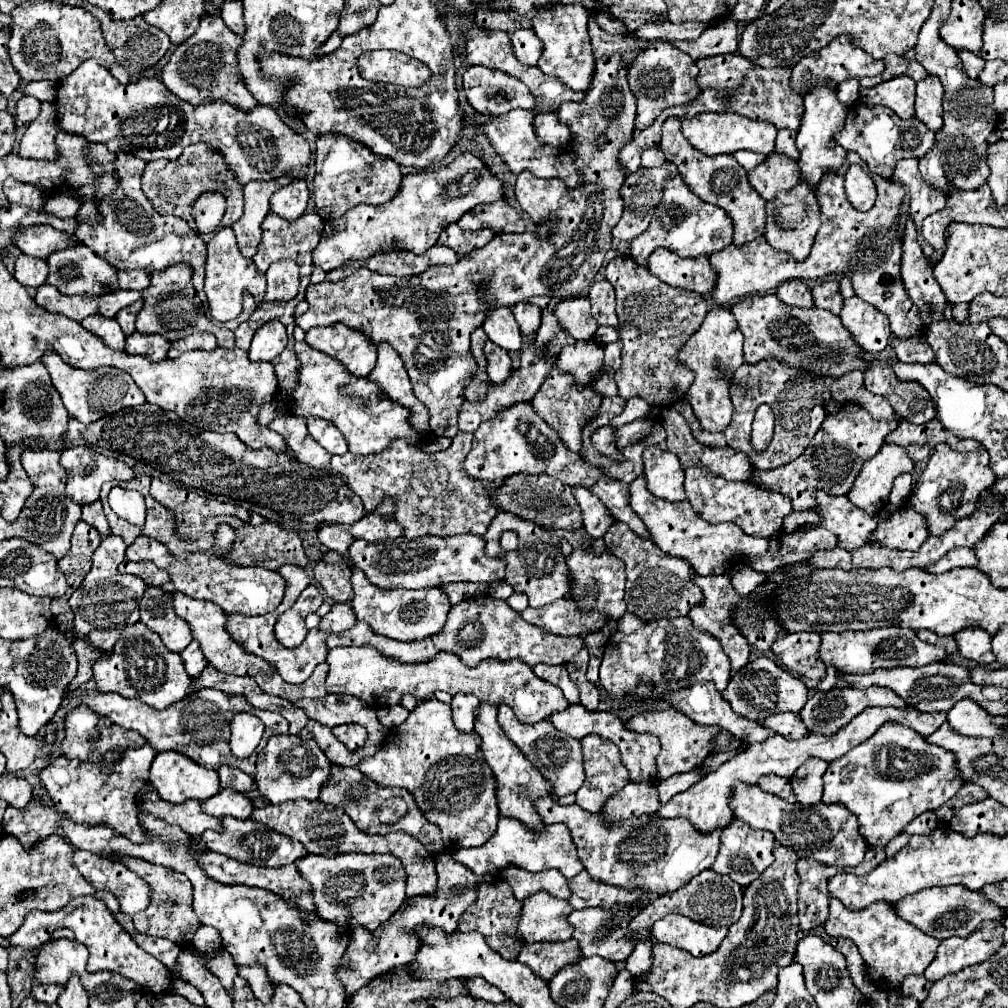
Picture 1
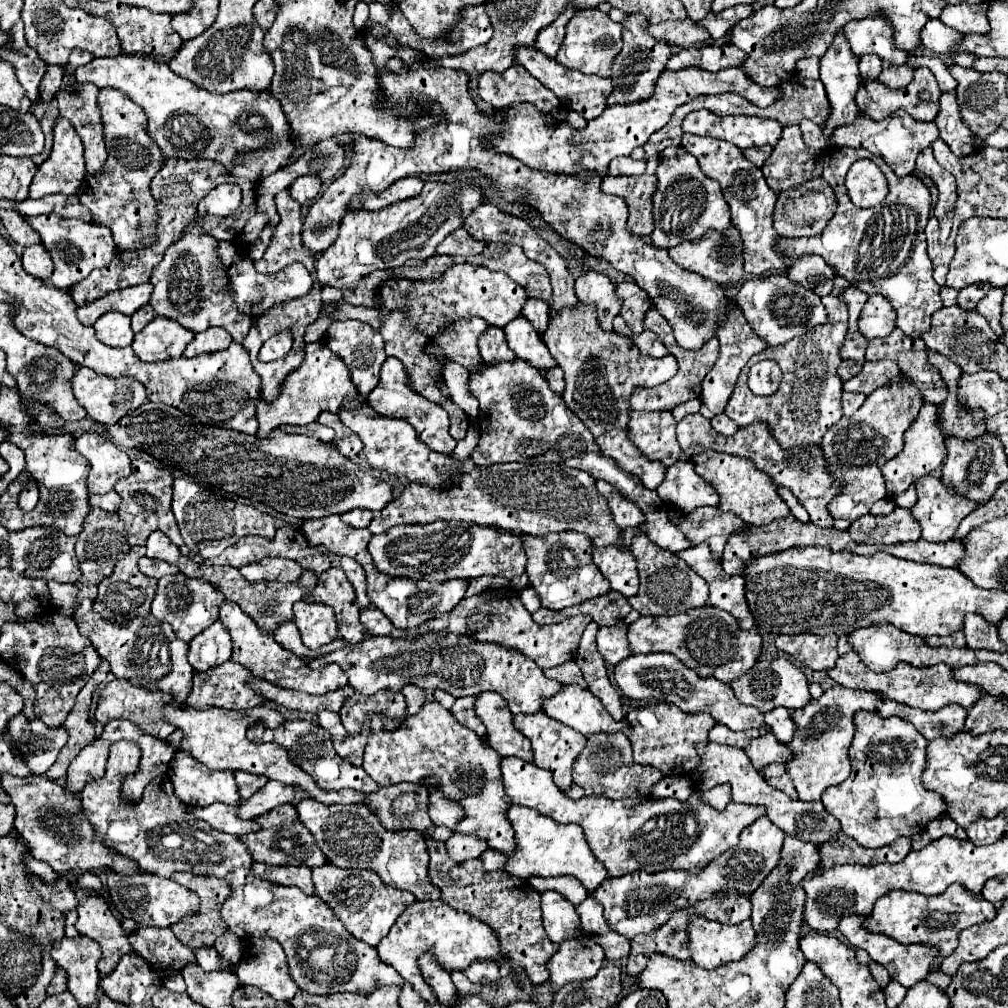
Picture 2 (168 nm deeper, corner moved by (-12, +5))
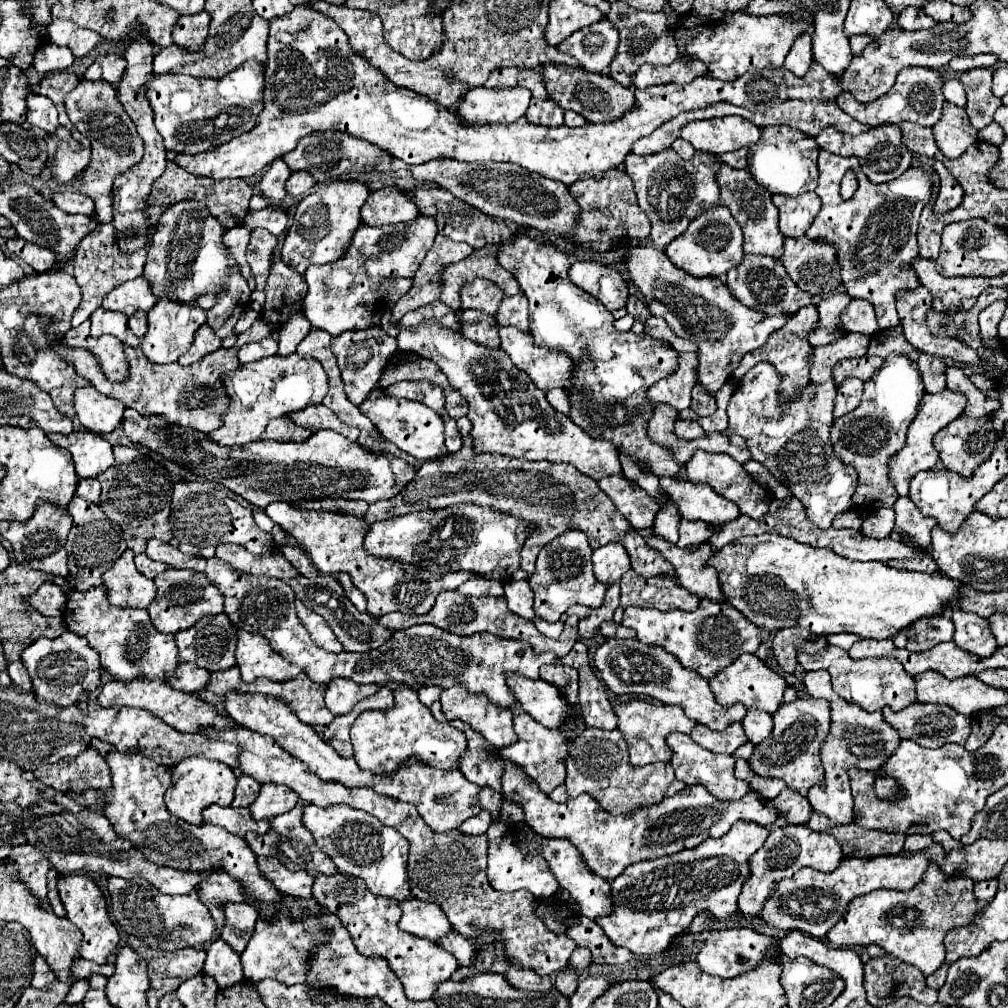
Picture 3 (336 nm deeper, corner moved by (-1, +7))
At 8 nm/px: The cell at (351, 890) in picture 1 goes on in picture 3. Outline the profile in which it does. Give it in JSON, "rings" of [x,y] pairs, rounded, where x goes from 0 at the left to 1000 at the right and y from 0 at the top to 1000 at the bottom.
{"rings":[[[315,866],[312,870],[310,878],[310,890],[323,898],[323,902],[331,902],[335,906],[335,912],[339,918],[343,918],[353,941],[363,949],[381,949],[387,953],[387,959],[391,965],[395,965],[395,971],[401,977],[403,989],[409,993],[429,991],[435,977],[454,961],[454,955],[446,945],[442,945],[435,936],[423,934],[421,931],[405,928],[395,922],[397,912],[397,900],[395,894],[387,894],[381,890],[373,890],[363,882],[363,876],[349,868],[321,868]]]}

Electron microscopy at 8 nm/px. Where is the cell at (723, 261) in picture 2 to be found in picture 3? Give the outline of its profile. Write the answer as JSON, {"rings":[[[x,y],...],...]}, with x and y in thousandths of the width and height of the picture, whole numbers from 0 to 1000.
{"rings":[[[718,203],[704,207],[696,215],[688,217],[681,231],[673,233],[661,245],[661,255],[677,269],[688,275],[714,275],[736,261],[736,227]]]}

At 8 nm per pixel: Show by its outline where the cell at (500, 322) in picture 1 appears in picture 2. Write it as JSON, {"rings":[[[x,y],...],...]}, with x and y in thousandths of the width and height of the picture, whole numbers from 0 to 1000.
{"rings":[[[513,314],[509,318],[505,318],[501,324],[501,334],[505,340],[505,346],[519,358],[523,358],[527,364],[541,368],[547,364],[553,364],[553,358],[545,352],[539,336],[535,334],[535,330],[525,322],[523,316]]]}

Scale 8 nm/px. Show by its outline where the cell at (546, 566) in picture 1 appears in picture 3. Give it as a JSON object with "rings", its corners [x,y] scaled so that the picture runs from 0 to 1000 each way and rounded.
{"rings":[[[562,527],[536,545],[534,557],[532,557],[532,566],[524,574],[526,582],[530,586],[530,608],[532,608],[532,612],[536,612],[544,618],[550,618],[569,598],[583,600],[583,602],[595,602],[597,600],[597,594],[599,594],[603,580],[597,580],[587,570],[585,551],[587,551],[587,545],[585,545],[581,531],[577,527]]]}

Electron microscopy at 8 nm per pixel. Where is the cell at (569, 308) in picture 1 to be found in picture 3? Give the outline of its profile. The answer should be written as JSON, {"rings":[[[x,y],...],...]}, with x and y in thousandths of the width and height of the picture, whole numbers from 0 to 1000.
{"rings":[[[571,259],[565,265],[565,277],[581,291],[591,295],[603,309],[617,307],[621,303],[623,285],[617,273],[601,263]]]}

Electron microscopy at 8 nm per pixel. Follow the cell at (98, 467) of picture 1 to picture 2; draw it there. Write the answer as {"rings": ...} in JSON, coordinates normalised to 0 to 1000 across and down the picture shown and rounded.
{"rings":[[[84,428],[76,434],[74,445],[90,459],[88,489],[110,487],[112,481],[130,469],[130,457],[124,447],[94,428]]]}

